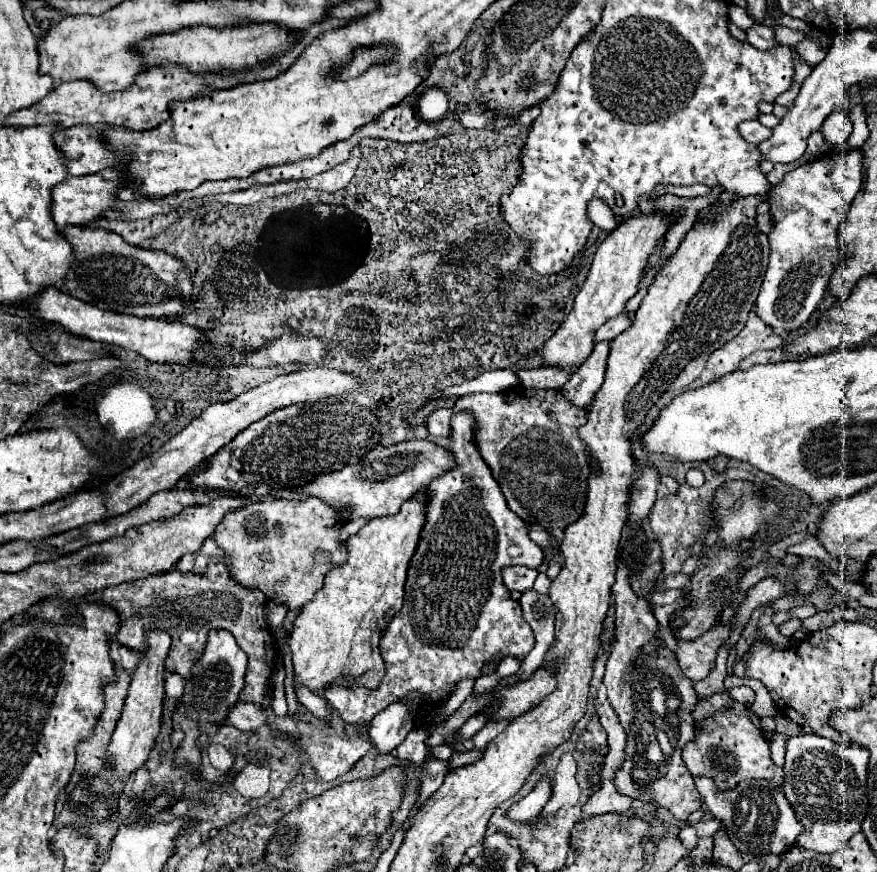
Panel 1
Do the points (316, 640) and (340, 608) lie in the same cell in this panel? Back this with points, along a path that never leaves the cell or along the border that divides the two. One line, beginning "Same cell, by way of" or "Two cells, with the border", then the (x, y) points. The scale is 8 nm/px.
Same cell, by way of (325, 625)

